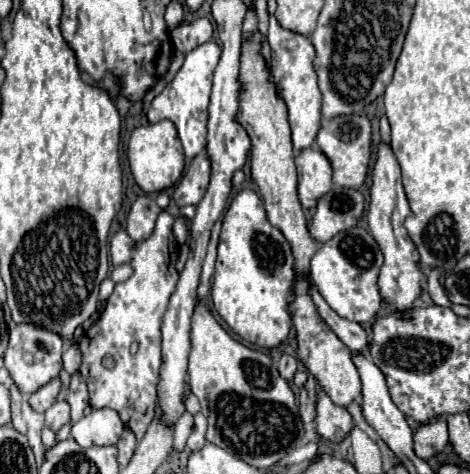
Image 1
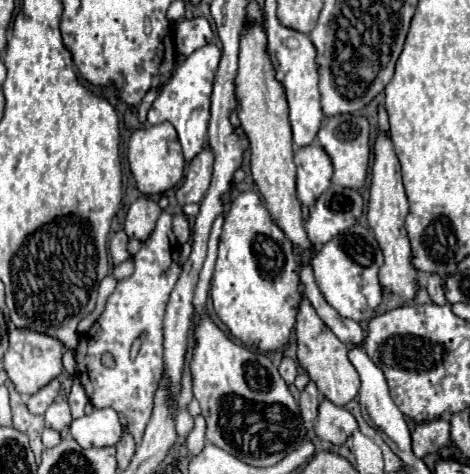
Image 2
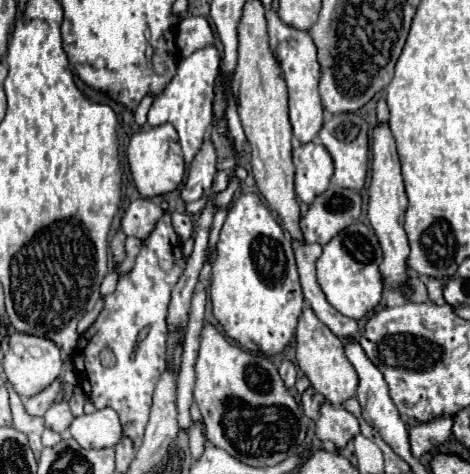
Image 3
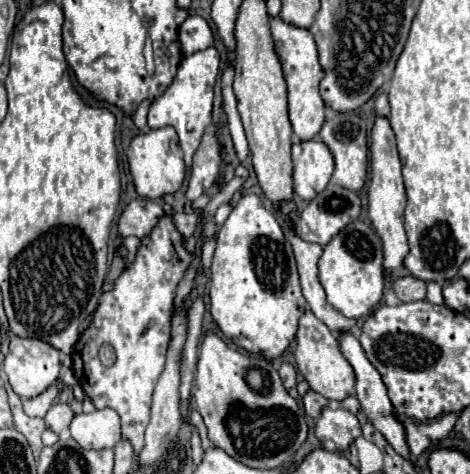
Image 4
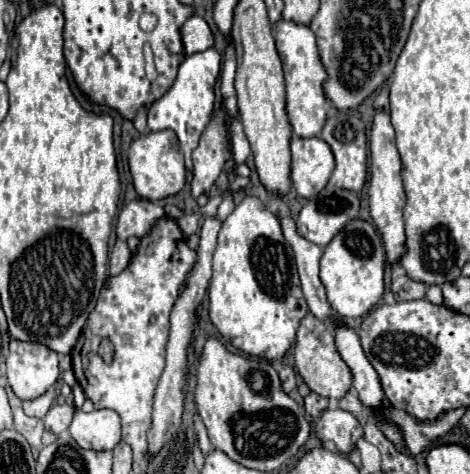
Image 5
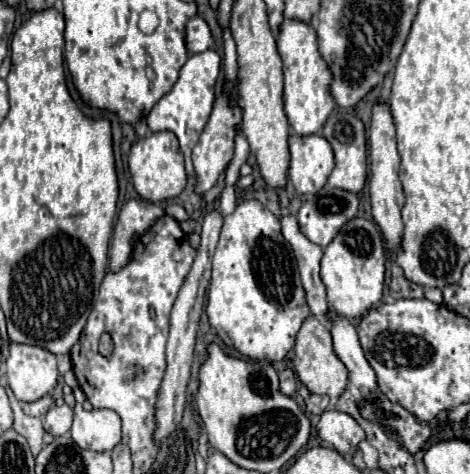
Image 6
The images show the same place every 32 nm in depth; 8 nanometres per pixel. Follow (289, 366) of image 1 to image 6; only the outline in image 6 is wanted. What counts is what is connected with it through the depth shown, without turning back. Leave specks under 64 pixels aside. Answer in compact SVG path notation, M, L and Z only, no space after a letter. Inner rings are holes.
M288 368L284 372L280 372L280 392L286 394L288 398L292 398L292 394L296 392L296 376Z

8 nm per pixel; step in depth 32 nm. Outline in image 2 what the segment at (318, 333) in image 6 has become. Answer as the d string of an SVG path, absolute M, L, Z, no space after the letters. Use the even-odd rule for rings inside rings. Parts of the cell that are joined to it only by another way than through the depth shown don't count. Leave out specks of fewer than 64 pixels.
M302 300L298 318L296 318L296 336L298 336L298 362L302 370L310 376L310 380L316 384L318 392L328 398L336 406L344 406L346 402L354 400L358 396L360 378L352 362L348 360L348 346L340 342L334 332L318 318L314 308L308 304L308 300Z

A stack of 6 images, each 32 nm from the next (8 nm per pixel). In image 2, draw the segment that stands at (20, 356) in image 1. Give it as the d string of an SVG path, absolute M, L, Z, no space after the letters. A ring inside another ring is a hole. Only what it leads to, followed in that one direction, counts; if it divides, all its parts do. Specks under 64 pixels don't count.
M14 328L10 332L10 348L4 354L2 362L4 362L4 370L8 372L8 378L16 386L16 390L20 394L32 396L46 384L50 384L64 370L62 368L62 344L58 340L52 340L50 336Z

